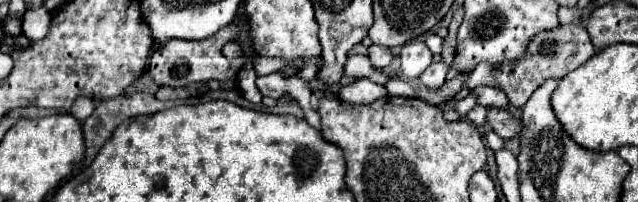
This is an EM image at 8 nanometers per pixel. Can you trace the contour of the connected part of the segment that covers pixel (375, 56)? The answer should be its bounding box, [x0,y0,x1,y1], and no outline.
[368,45,392,69]

